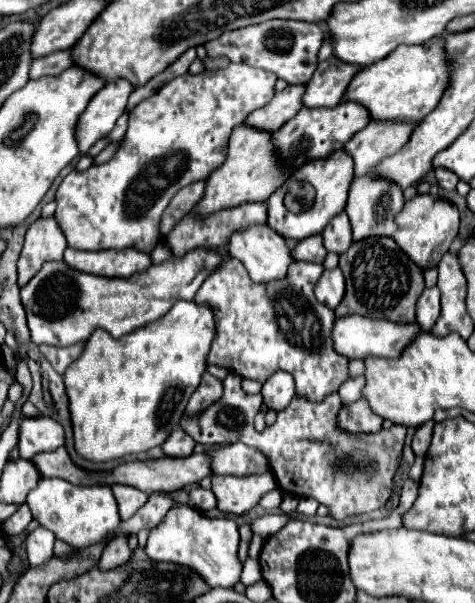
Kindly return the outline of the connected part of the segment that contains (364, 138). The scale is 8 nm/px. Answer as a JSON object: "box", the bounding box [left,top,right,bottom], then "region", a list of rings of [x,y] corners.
{"box":[343,122,413,178],"region":[[[369,122],[359,130],[343,148],[355,162],[355,178],[371,174],[379,162],[399,152],[413,128],[411,122]]]}

